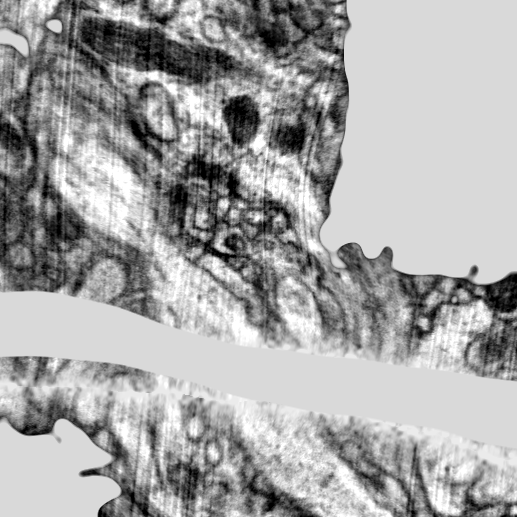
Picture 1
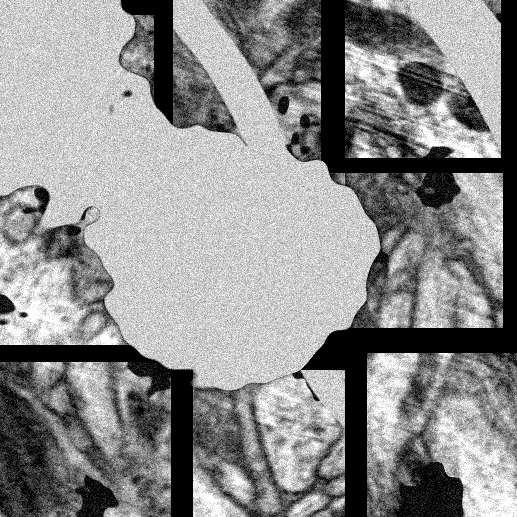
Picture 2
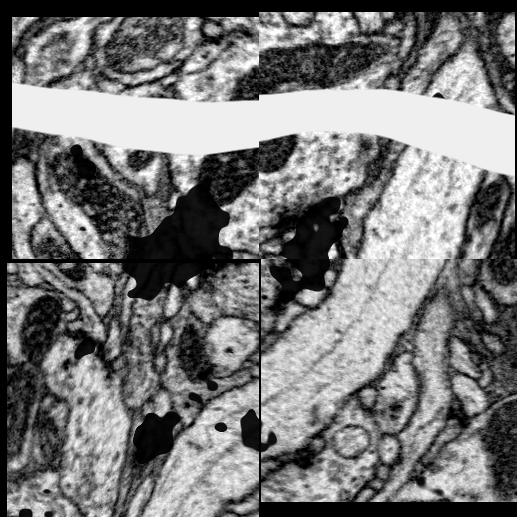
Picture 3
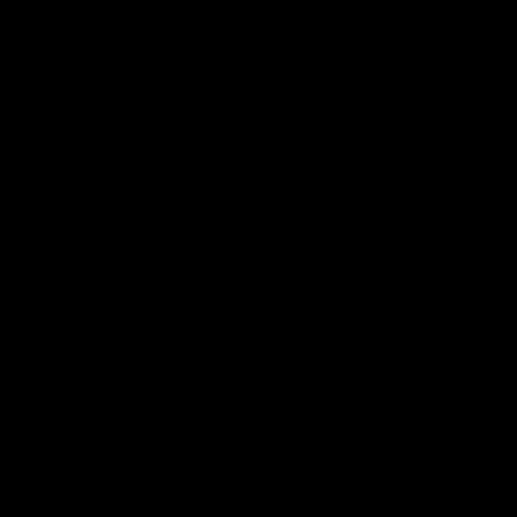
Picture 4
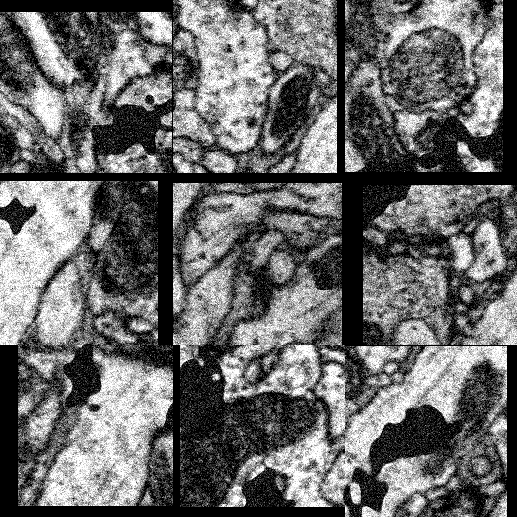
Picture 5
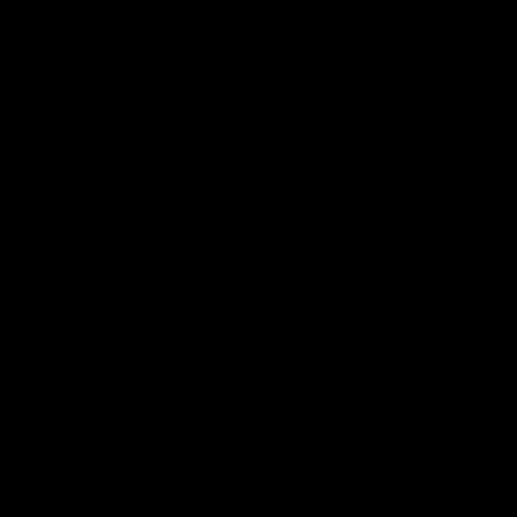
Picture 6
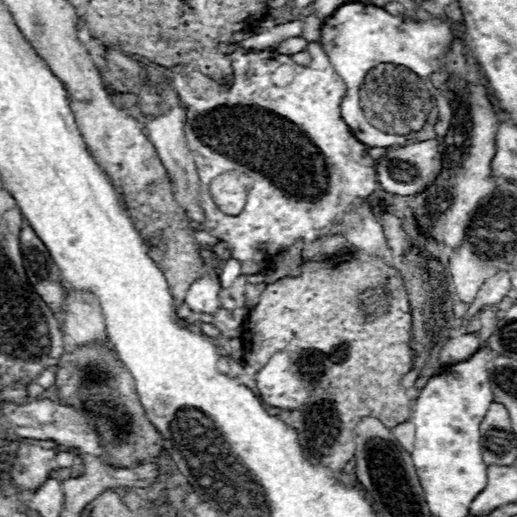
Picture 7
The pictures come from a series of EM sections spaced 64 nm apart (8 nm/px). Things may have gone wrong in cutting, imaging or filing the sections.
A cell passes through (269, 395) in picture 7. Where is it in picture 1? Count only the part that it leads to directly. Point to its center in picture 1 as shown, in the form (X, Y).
(298, 308)

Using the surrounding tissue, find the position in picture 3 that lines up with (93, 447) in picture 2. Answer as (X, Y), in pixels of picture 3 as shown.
(437, 439)

